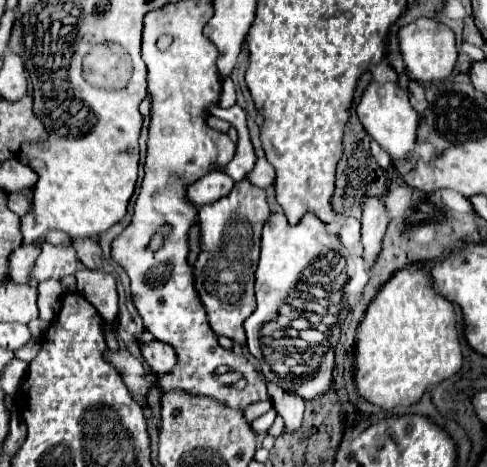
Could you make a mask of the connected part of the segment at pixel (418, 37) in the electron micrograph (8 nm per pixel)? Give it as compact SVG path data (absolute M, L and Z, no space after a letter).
M420 17L420 19L404 25L398 31L398 43L400 43L402 59L406 63L406 75L410 79L420 81L420 83L444 79L446 75L452 73L452 69L456 65L456 59L458 59L458 51L456 51L456 41L454 41L452 29L446 27L444 23L434 21L434 19Z

